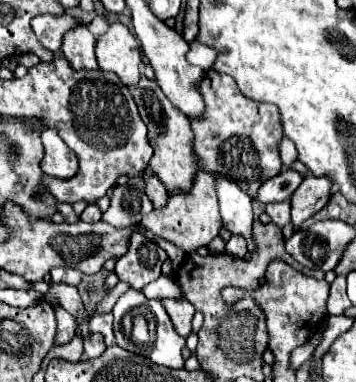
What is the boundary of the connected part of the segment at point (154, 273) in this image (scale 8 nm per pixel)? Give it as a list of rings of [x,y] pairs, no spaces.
[[[134,231],[130,235],[128,253],[116,261],[116,275],[120,281],[130,283],[132,289],[142,289],[160,277],[160,267],[166,259],[166,251],[154,239]]]

